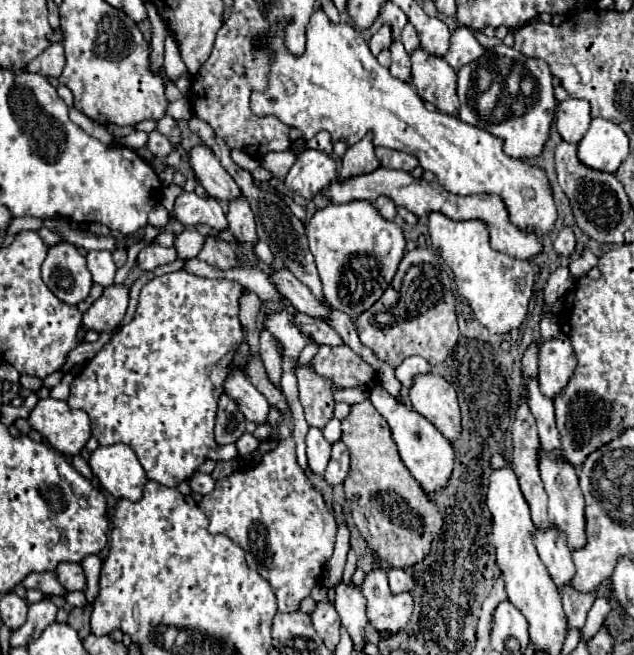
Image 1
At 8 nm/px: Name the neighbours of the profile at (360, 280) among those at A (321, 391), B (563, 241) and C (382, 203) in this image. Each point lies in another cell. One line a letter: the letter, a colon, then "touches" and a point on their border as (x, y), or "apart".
A: apart
B: apart
C: touches (381, 215)

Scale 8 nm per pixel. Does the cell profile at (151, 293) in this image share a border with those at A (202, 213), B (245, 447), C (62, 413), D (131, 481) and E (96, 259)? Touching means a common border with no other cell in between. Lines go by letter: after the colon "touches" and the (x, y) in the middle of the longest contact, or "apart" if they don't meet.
A: apart
B: touches (237, 450)
C: touches (84, 411)
D: touches (132, 451)
E: apart

